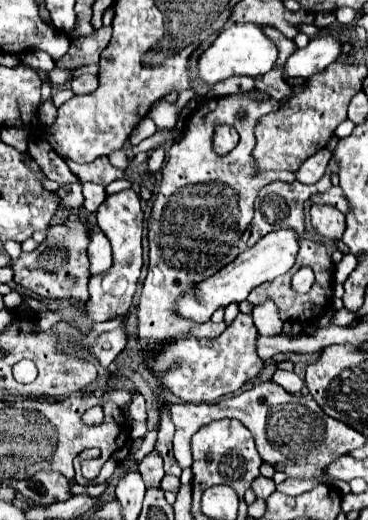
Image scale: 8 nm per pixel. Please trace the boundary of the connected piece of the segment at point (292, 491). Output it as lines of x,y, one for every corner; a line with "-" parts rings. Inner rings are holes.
325,477
325,481
301,481
301,479
285,479
279,487
277,487
277,491
281,491
281,493
287,493
287,495
301,495
301,493
305,493
305,491
311,491
313,487
317,487
317,485
323,485
323,483
329,483
329,479

